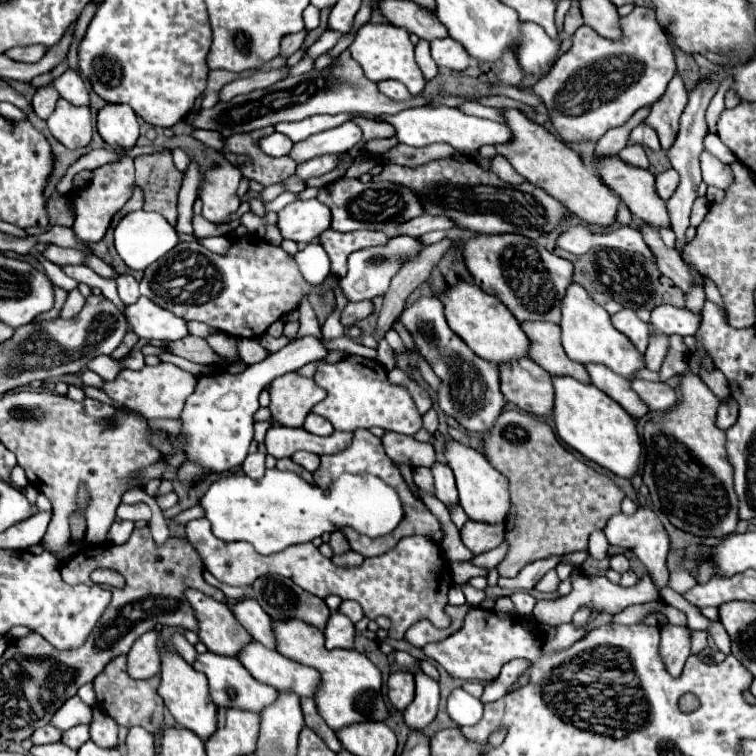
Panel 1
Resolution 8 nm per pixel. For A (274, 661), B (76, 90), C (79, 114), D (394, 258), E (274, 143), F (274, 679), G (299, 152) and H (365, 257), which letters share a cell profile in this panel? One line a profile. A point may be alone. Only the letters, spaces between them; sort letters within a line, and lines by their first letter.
A F
B
C
D H
E
G

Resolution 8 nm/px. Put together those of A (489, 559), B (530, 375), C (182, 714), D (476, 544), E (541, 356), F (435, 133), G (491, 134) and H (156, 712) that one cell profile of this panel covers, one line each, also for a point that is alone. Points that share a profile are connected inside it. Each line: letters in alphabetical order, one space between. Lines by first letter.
A
B
C
D
E
F G
H

